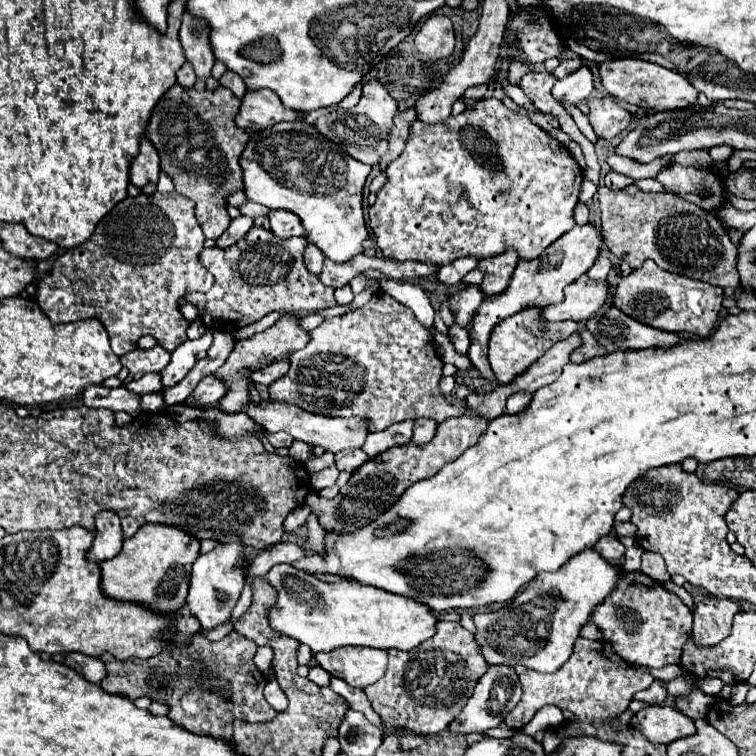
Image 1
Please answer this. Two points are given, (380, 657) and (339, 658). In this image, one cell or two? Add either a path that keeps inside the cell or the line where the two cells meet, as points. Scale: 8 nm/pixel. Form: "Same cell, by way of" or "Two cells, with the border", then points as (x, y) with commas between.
Same cell, by way of (359, 658)

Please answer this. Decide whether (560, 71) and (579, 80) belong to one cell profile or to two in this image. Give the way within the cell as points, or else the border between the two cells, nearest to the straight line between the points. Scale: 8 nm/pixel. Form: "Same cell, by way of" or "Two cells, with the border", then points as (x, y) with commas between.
Two cells, with the border (557, 80), (567, 77), (570, 73), (574, 73), (574, 71), (578, 71), (583, 65)

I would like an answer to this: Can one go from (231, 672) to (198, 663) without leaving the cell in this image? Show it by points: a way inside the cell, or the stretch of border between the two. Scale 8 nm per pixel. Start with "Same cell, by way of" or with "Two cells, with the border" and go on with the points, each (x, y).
Same cell, by way of (214, 669)

